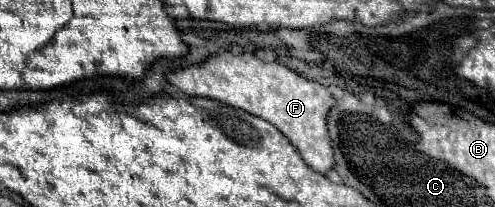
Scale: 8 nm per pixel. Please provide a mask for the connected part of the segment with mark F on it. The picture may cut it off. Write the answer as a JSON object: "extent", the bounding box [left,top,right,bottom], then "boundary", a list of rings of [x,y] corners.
{"extent":[167,52,335,172],"boundary":[[[219,52],[203,64],[195,64],[189,68],[181,68],[177,72],[169,72],[167,80],[171,86],[179,88],[181,92],[185,92],[189,96],[203,96],[203,98],[211,98],[217,102],[225,102],[233,108],[241,108],[253,116],[261,116],[263,120],[271,122],[293,142],[293,146],[299,148],[301,156],[313,170],[331,172],[335,168],[333,146],[331,146],[331,138],[329,138],[329,130],[327,130],[327,116],[329,116],[329,110],[335,106],[335,98],[319,82],[305,80],[297,72],[281,66],[279,62],[265,62],[253,54],[231,54],[231,52]]]}

